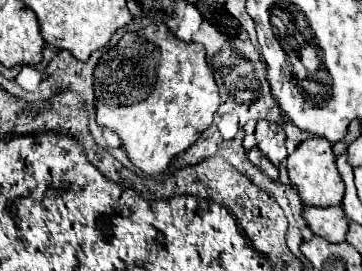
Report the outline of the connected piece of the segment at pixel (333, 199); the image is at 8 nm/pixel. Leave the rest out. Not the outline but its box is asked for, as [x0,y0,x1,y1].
[287,138,343,208]

